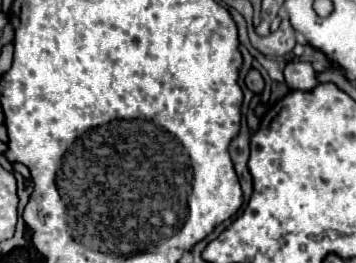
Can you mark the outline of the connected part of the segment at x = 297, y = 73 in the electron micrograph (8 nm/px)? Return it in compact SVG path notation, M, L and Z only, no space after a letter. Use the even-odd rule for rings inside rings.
M289 62L285 66L285 82L291 90L311 90L317 84L315 70L309 62Z

